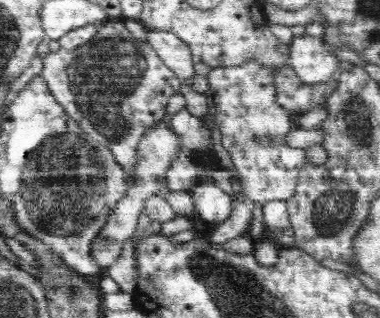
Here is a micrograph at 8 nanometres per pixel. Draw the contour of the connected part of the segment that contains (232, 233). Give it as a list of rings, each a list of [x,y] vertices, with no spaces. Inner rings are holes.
[[[256,61],[240,66],[220,66],[210,70],[206,78],[209,81],[209,89],[205,93],[208,114],[214,119],[216,129],[221,133],[221,145],[230,153],[237,170],[237,180],[242,186],[242,193],[235,194],[236,200],[232,201],[230,216],[219,223],[209,239],[209,242],[223,245],[229,240],[247,235],[256,204],[263,205],[271,200],[288,200],[294,194],[301,168],[308,163],[308,159],[306,149],[290,148],[283,143],[284,135],[292,131],[292,116],[286,108],[276,102],[273,70],[269,66],[263,66]]]

